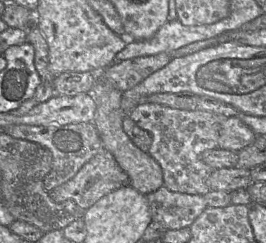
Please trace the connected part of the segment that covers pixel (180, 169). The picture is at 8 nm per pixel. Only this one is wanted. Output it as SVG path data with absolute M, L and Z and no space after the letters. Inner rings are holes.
M140 102L129 113L130 118L143 130L151 135L148 154L153 157L163 170L163 186L173 192L205 195L210 191L207 180L214 169L201 159L206 150L218 148L218 140L223 118L228 118L210 111L183 110L163 106L156 103Z

